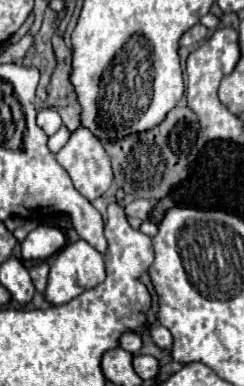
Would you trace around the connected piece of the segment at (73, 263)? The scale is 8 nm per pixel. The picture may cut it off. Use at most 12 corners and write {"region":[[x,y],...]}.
{"region":[[78,239],[52,257],[44,299],[68,303],[106,277],[104,259]]}

